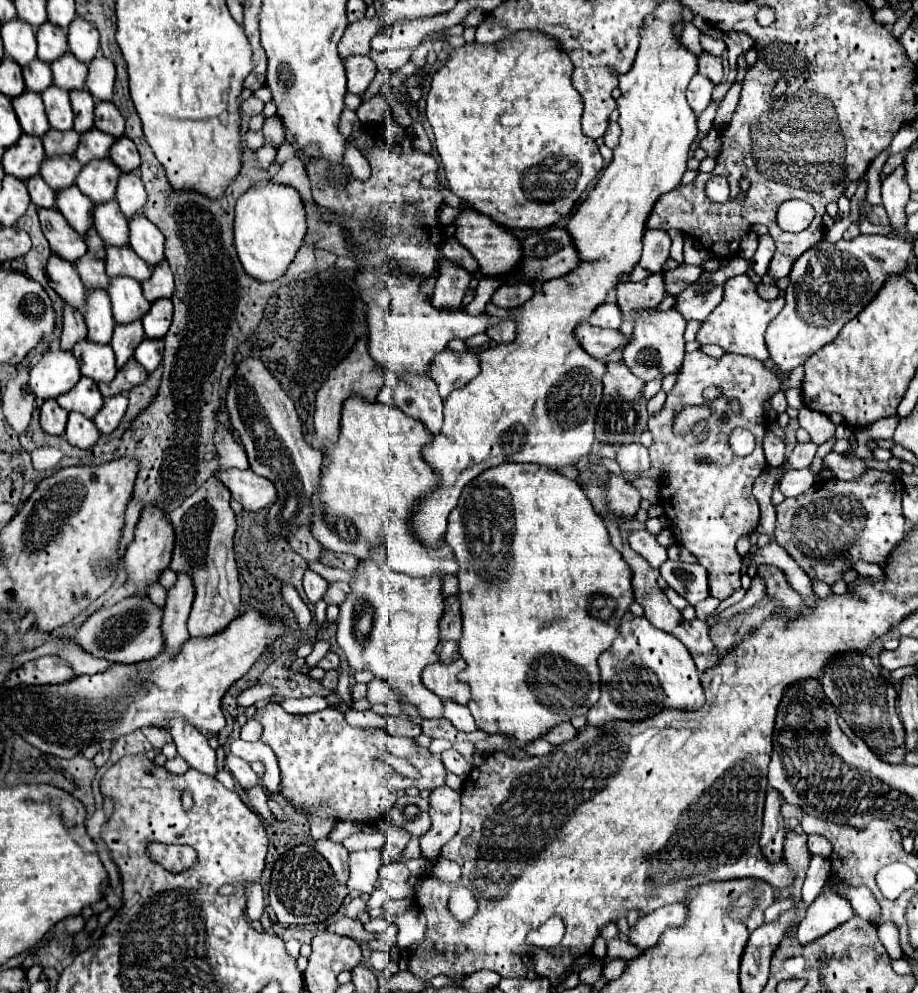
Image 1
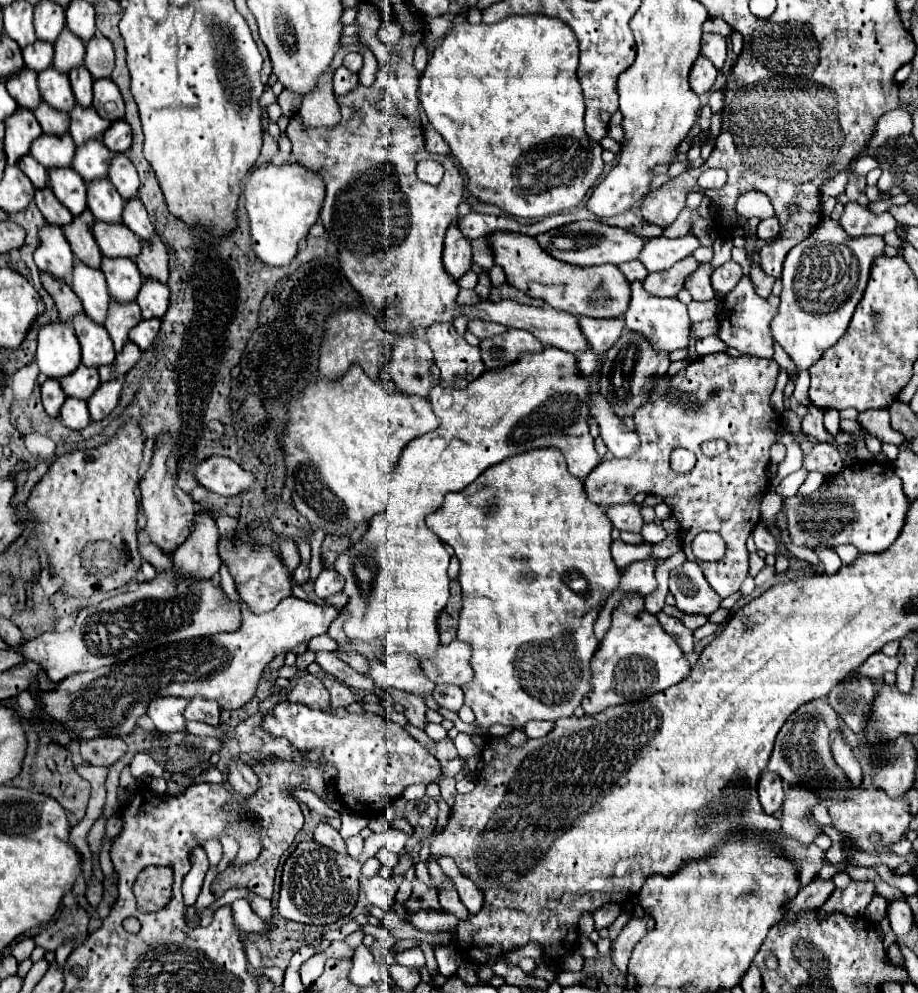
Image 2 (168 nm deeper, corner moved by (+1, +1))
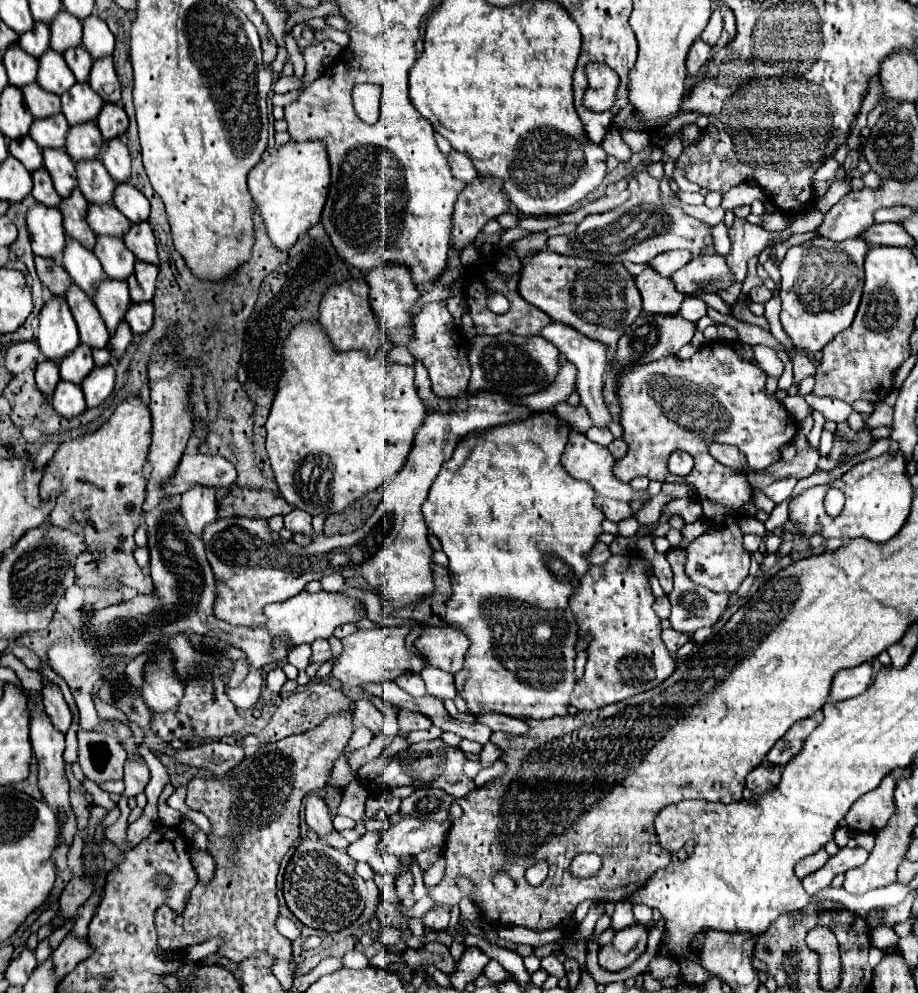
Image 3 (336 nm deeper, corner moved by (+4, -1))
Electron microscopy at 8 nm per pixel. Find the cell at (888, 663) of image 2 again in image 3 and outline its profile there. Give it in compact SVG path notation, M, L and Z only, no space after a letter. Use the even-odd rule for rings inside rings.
M863 663L861 667L839 671L833 679L831 697L835 701L843 701L843 699L851 699L855 695L861 695L861 691L865 691L865 687L869 687L871 679L873 679L873 665L871 663Z

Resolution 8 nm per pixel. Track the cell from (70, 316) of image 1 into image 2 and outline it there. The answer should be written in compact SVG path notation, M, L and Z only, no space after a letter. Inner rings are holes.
M40 273L40 279L42 279L44 289L52 295L52 299L60 311L60 319L72 321L74 315L82 311L82 303L78 299L78 295L72 291L72 287L66 285L62 279L52 277L50 273Z

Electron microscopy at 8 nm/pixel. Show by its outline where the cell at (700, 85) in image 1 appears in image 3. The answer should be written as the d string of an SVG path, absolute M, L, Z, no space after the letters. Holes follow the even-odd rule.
M697 39L687 55L687 75L695 77L701 71L701 67L709 63L709 57L711 57L711 47L701 39Z

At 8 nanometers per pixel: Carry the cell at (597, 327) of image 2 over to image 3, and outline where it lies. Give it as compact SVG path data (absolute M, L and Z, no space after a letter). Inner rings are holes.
M551 323L547 325L541 335L545 339L549 339L561 355L565 355L577 369L579 369L579 375L577 375L577 393L579 393L579 399L581 399L581 405L587 409L591 421L593 421L593 427L599 427L599 429L607 429L609 423L613 421L609 409L605 407L605 401L603 401L603 375L605 375L605 369L607 369L607 351L609 347L605 347L605 343L597 343L595 339L589 339L585 335L581 335L577 329L565 325L565 323Z

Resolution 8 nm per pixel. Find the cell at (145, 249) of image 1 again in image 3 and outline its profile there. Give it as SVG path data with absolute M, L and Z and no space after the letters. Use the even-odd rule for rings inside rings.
M121 183L115 189L113 205L135 225L149 219L149 201L131 183Z

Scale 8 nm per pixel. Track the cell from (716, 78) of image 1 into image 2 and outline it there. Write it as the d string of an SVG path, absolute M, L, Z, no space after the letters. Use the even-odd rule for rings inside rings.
M704 33L700 53L706 55L716 65L716 69L722 69L726 61L726 39L719 34Z

